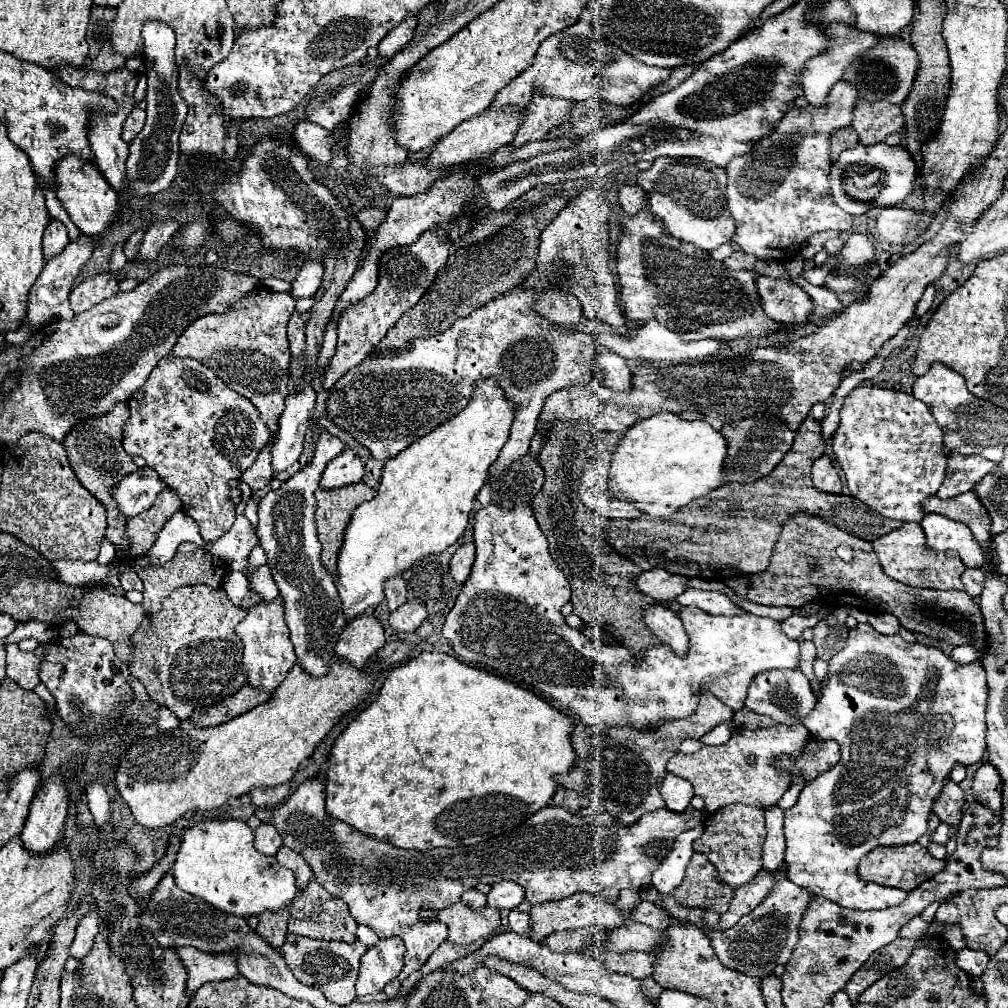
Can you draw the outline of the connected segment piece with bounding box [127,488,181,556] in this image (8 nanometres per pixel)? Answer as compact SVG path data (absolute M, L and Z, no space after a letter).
M171 488L161 490L157 494L157 502L147 512L129 518L127 536L131 540L131 548L127 552L131 556L145 554L151 548L151 544L157 540L157 534L165 526L165 522L179 510L181 510L179 496Z

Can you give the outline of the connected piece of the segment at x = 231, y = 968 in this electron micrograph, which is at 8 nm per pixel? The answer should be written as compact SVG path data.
M191 946L175 948L175 952L187 970L187 996L189 998L193 998L197 988L205 982L229 980L229 978L239 976L235 952L207 956L203 952L197 952L197 948L191 948Z

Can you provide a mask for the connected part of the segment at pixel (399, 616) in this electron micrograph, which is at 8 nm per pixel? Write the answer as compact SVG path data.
M407 602L407 604L399 606L395 612L391 612L389 624L397 632L415 632L423 624L425 618L427 618L425 606Z

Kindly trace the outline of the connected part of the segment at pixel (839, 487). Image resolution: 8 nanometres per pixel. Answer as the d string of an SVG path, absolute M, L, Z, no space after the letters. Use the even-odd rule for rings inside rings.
M825 454L819 460L815 460L813 470L811 470L811 478L813 478L813 486L821 492L829 492L829 494L843 492L843 484L839 480L839 474L837 474L831 458Z

